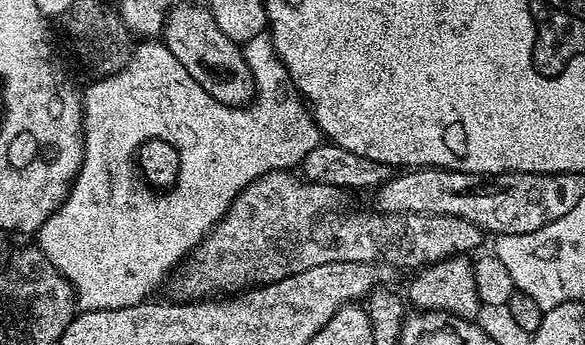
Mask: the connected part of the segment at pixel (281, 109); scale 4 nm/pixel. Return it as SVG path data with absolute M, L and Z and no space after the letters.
M265 32L254 36L254 40L243 43L242 46L244 59L250 68L254 83L254 97L247 106L227 106L214 100L214 96L210 96L210 92L206 92L202 84L198 84L198 80L194 80L194 76L190 76L190 72L186 72L182 64L178 64L174 52L170 52L170 48L166 48L163 41L144 40L139 44L141 46L137 48L132 63L130 63L130 58L123 68L107 76L97 77L97 82L88 91L86 89L83 91L84 159L80 165L80 171L76 174L76 179L72 182L71 190L64 198L64 203L48 217L38 231L39 249L44 251L44 255L54 264L54 268L60 270L64 279L72 284L72 289L76 292L76 305L81 311L126 308L145 301L151 295L148 293L159 284L164 273L168 269L171 271L177 264L183 263L184 259L199 246L200 241L224 219L224 214L234 199L250 183L264 174L269 174L272 170L299 167L304 157L322 144L322 135L316 127L316 121L312 119L312 111L300 97L300 91L292 85L288 70L274 48L271 33Z

